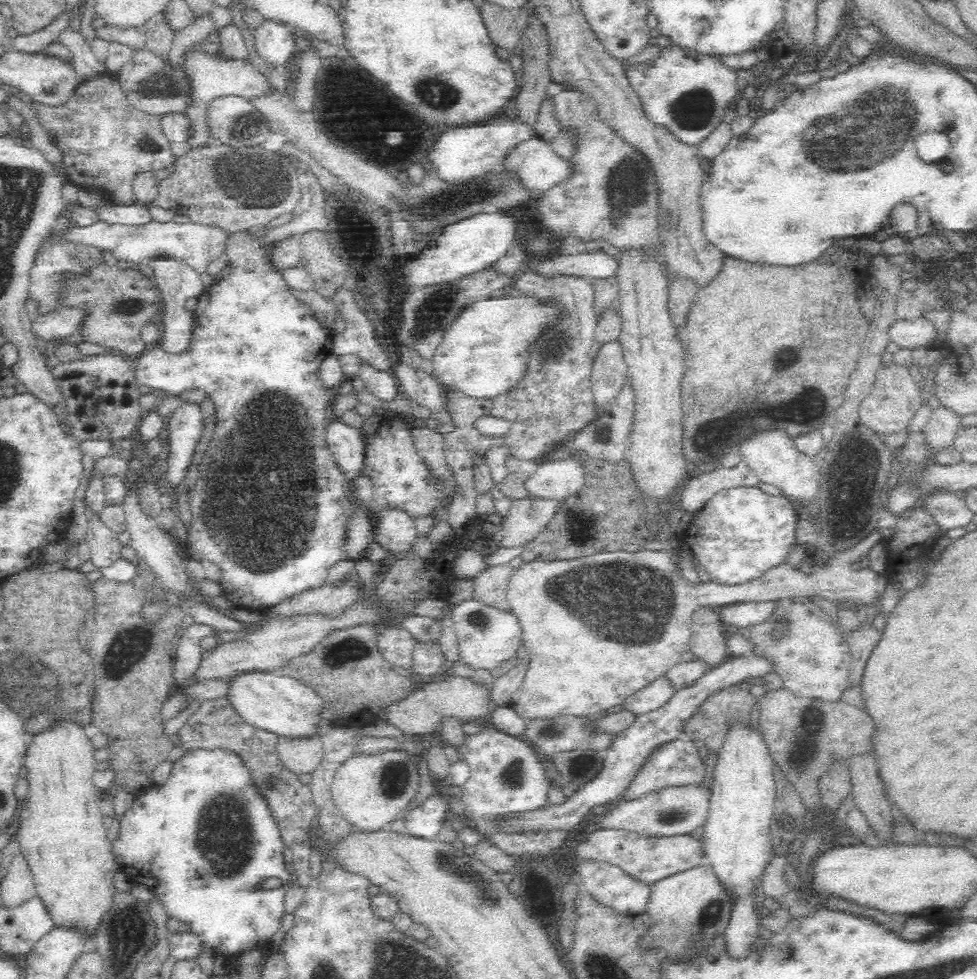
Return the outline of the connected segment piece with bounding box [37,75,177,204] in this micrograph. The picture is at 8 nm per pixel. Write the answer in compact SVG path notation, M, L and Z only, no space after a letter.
M114 75L79 84L74 96L58 108L38 104L37 118L46 130L53 130L58 141L55 146L63 154L66 174L70 177L72 185L106 187L119 204L130 204L133 201L131 185L139 173L167 170L177 160L172 152L170 140L166 138L161 117L136 110L126 99Z

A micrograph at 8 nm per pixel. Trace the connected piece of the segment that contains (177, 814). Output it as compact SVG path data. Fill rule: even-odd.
M188 746L184 749L184 755L181 758L178 758L176 762L174 762L174 766L172 766L172 772L170 772L170 776L168 776L168 780L159 786L156 783L152 783L148 786L144 786L143 788L138 788L138 790L133 792L134 800L132 800L132 804L130 804L130 808L124 812L124 814L120 817L120 828L118 828L118 836L116 836L116 840L114 842L110 842L110 852L114 857L114 862L116 863L117 870L122 871L124 875L126 875L126 879L128 882L131 882L134 885L141 885L142 887L148 888L150 892L152 892L154 898L158 899L160 903L162 903L162 908L166 911L166 915L169 918L176 920L180 925L186 924L187 929L194 933L198 938L203 942L204 946L217 950L223 950L224 952L229 952L230 954L236 954L238 952L242 952L242 950L248 949L260 949L267 950L270 944L270 938L273 934L275 934L280 928L280 924L283 916L285 916L284 909L284 894L288 892L288 889L293 886L290 883L290 876L292 871L286 865L287 862L284 861L284 856L282 852L285 849L284 839L281 837L281 830L277 823L277 814L274 814L273 807L270 806L269 799L265 797L265 791L261 789L260 782L257 782L257 772L254 771L254 768L250 767L250 764L246 763L246 758L242 758L241 754L238 754L236 750L233 749L232 746ZM267 878L280 878L282 880L282 886L276 889L256 889L255 886L258 885L262 880Z

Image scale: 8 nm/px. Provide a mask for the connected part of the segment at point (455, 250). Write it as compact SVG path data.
M497 211L474 214L469 218L445 226L436 242L435 251L421 251L420 254L413 256L412 260L410 257L410 262L403 268L405 285L412 291L427 283L450 281L462 274L480 270L488 264L495 264L514 244L517 224L521 220L514 214L504 214L504 212Z

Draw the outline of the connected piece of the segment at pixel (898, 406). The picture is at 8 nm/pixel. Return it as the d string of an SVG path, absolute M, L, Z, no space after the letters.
M894 360L880 364L876 370L874 384L859 408L861 421L882 437L898 434L906 429L910 420L914 418L918 409L923 405L922 394L916 381L912 379L913 377L914 375L911 374L906 365Z

